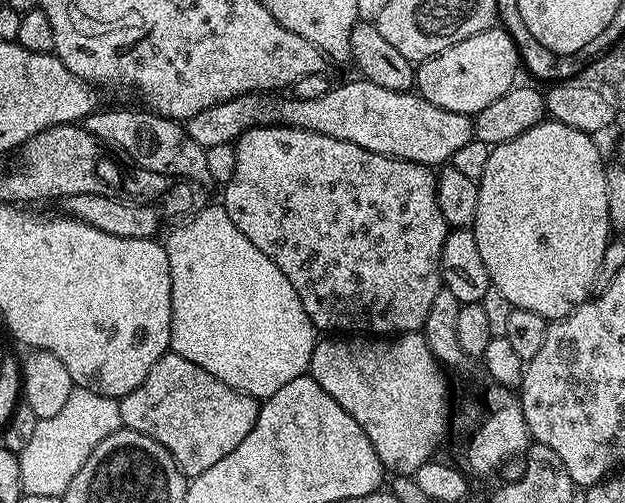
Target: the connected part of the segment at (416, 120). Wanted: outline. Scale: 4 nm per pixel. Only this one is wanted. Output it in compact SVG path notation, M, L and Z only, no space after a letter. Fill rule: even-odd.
M355 78L348 84L336 83L321 98L309 98L308 100L296 100L288 98L282 100L279 94L244 94L236 96L234 100L226 100L220 104L209 106L201 110L201 114L193 114L185 122L189 138L197 142L197 146L208 148L209 146L225 146L238 141L251 128L268 128L271 124L281 124L285 128L300 128L317 134L325 134L329 138L337 138L341 142L353 142L373 154L392 156L398 160L408 160L428 166L443 166L465 146L465 142L475 139L475 125L472 117L465 114L457 114L453 110L441 110L433 106L429 101L414 91L397 92L385 90L384 87L375 86L362 78Z

